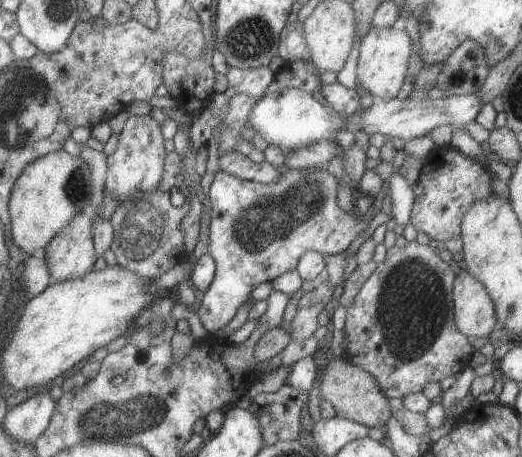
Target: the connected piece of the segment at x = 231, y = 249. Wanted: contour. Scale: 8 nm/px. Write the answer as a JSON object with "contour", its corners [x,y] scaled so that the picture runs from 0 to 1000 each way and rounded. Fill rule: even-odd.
{"contour":[[[625,368],[544,370],[542,385],[527,403],[462,392],[420,370],[398,427],[406,446],[398,556],[412,569],[414,595],[389,661],[375,674],[381,700],[400,733],[420,733],[416,722],[450,696],[458,672],[483,661],[485,632],[504,617],[519,619],[544,597],[565,591],[584,551],[600,547],[615,558],[649,558],[697,510],[713,479],[684,477],[653,460],[646,440],[648,411],[642,381],[632,381]]]}

